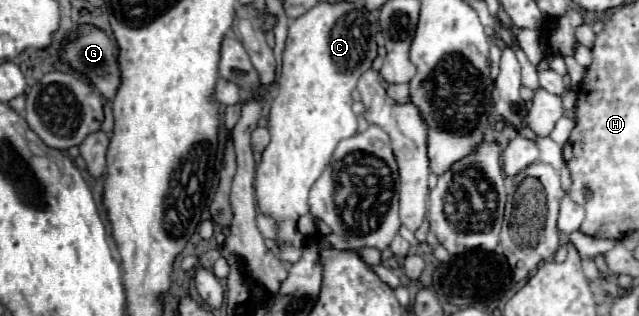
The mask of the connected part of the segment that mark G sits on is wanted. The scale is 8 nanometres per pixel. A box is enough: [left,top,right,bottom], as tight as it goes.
[60,26,120,100]

